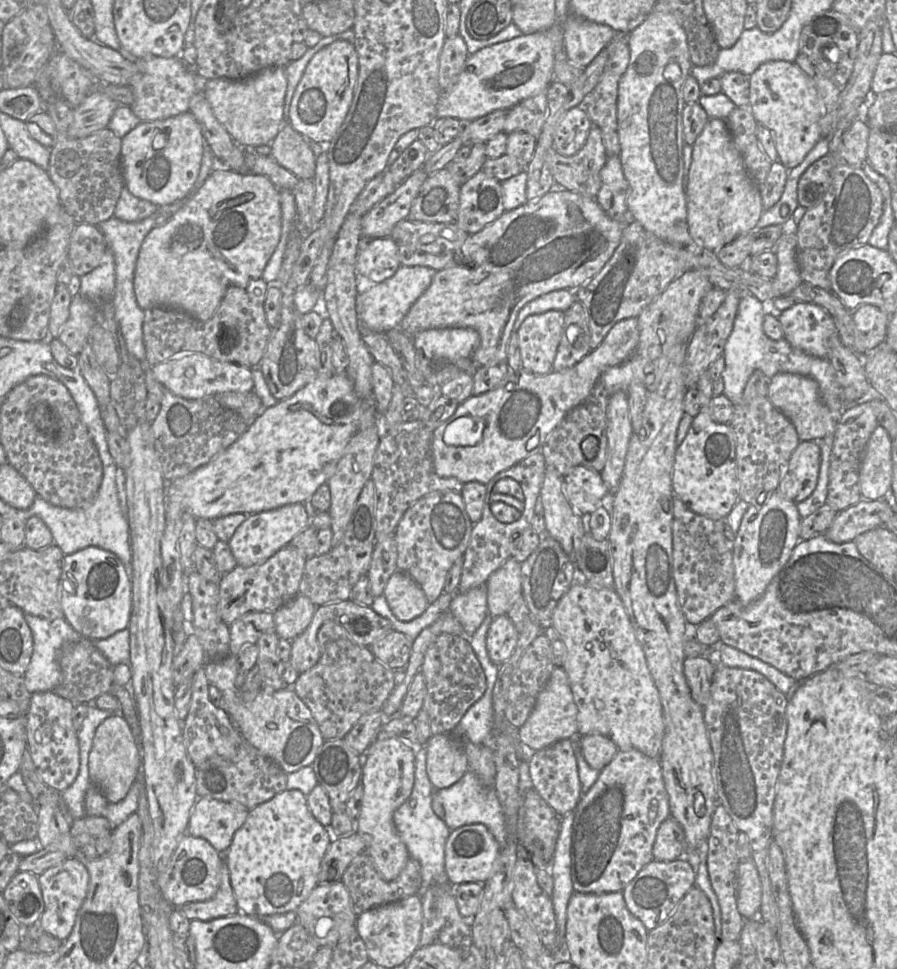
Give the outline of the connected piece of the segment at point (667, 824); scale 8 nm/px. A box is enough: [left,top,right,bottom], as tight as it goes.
[653,817,687,861]

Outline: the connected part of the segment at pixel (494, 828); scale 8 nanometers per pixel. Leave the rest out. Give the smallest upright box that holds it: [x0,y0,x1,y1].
[433,773,506,846]

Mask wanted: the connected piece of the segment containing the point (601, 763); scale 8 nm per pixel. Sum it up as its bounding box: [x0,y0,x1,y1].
[578,734,618,771]

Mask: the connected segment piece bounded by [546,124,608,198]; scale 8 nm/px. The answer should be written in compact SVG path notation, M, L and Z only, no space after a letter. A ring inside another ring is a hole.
M593 124L584 145L573 156L561 155L553 148L546 154L555 184L592 198L600 189L600 171L607 158L600 129Z

